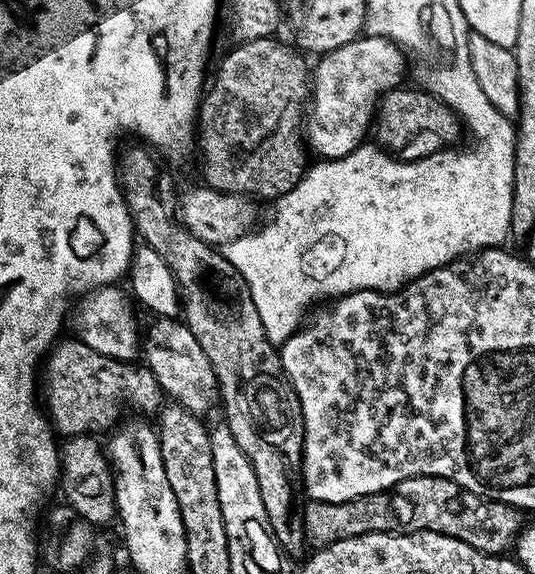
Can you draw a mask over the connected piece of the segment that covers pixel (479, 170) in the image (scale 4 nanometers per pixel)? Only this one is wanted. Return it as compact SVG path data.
M452 16L452 28L448 28L448 24L444 24L444 28L432 28L432 36L428 36L428 44L420 44L420 52L424 52L424 56L428 56L428 64L420 64L420 76L424 76L424 80L428 80L428 84L432 84L432 88L436 88L437 98L460 117L461 125L466 129L467 135L469 132L476 139L469 148L457 147L455 150L435 152L433 156L427 156L421 160L398 160L388 154L364 156L365 149L358 147L342 157L341 160L321 159L316 162L320 164L313 163L305 171L303 178L294 186L294 190L290 190L275 201L273 208L276 209L273 210L272 217L264 225L260 224L255 230L245 233L242 237L234 238L233 241L223 246L224 256L236 267L238 274L242 274L244 284L254 298L254 306L258 306L258 318L262 318L266 338L271 344L279 346L286 343L298 331L298 326L305 323L304 311L308 307L311 309L317 302L324 302L337 296L346 296L349 292L391 292L404 287L410 280L417 280L423 272L440 268L443 264L449 264L454 259L475 254L485 248L501 247L505 243L503 240L509 239L512 231L510 206L512 205L516 130L509 117L503 116L498 110L494 110L494 106L490 106L490 98L486 98L486 94L482 94L482 86L478 86L478 78L474 78L474 70L470 66L470 50L468 49L469 35L470 29L466 18Z

